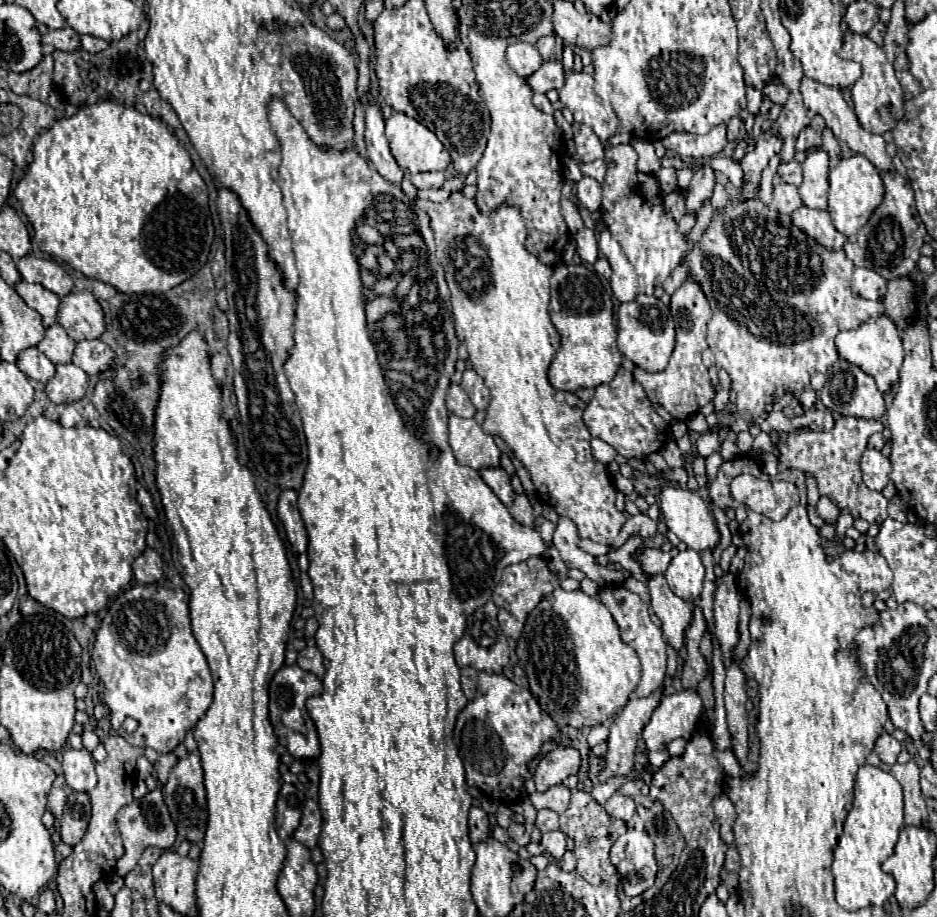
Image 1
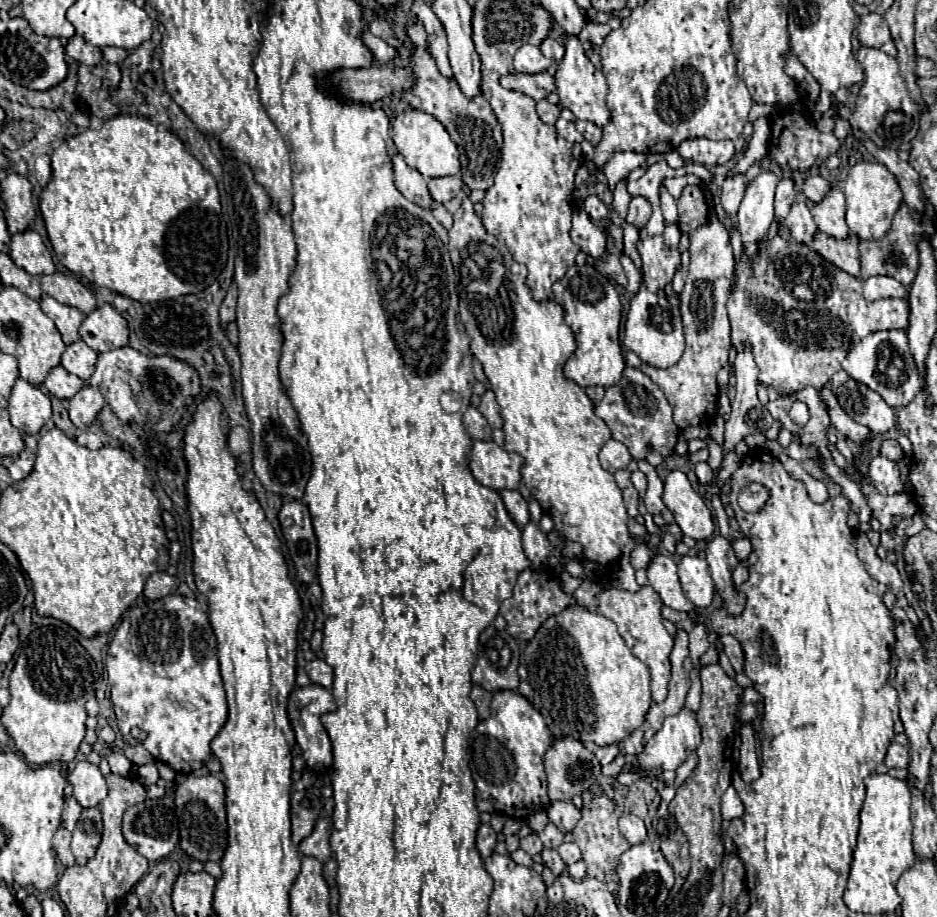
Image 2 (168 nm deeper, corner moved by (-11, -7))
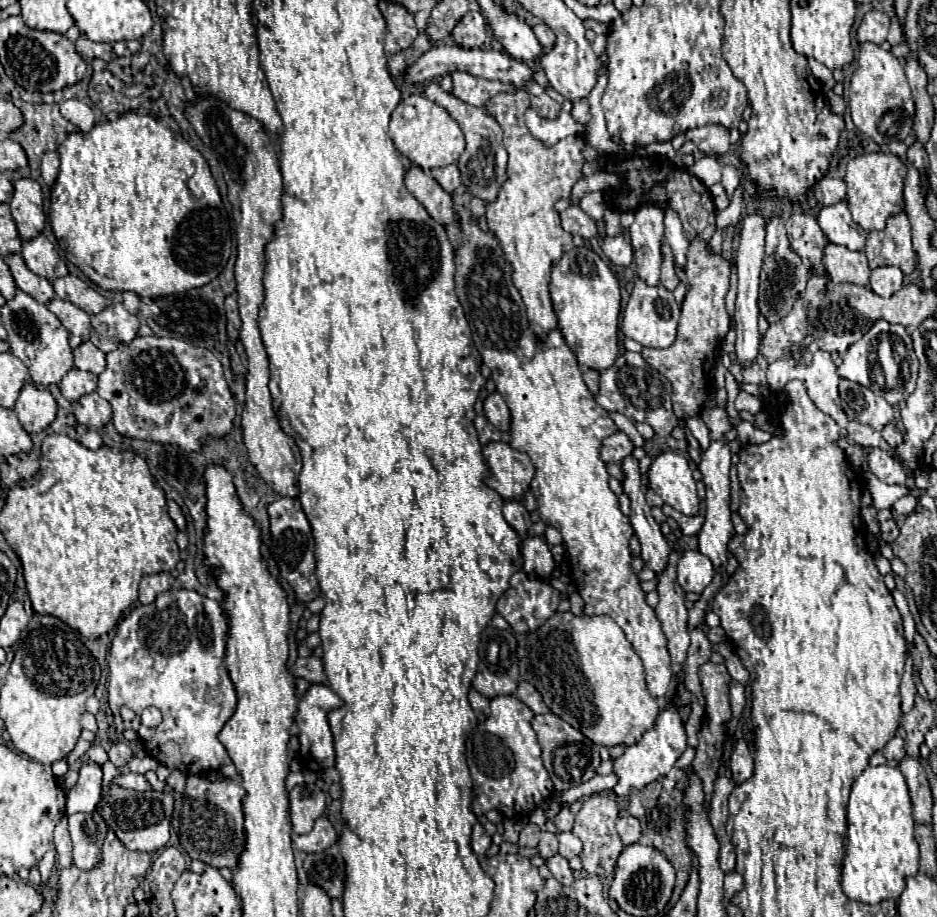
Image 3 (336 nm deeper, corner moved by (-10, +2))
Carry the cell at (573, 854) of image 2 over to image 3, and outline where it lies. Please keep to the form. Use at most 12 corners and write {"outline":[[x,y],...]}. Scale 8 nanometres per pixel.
{"outline":[[572,832],[558,834],[560,854],[564,858],[578,856],[582,842]]}

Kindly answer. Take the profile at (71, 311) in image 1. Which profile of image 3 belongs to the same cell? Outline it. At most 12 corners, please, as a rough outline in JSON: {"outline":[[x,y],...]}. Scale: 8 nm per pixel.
{"outline":[[120,302],[92,316],[90,342],[102,352],[134,340],[138,318]]}

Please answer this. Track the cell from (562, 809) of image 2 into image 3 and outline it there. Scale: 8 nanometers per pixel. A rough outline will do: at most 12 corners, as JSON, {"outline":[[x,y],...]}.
{"outline":[[568,806],[558,812],[554,824],[560,832],[572,830],[574,814]]}

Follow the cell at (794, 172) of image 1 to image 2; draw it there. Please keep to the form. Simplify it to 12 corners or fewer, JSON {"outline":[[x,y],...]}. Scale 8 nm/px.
{"outline":[[813,173],[805,179],[803,195],[813,203],[827,197],[831,183]]}

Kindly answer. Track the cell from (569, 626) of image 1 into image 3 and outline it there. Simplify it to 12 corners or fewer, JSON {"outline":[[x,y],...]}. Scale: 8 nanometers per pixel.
{"outline":[[556,612],[520,676],[594,744],[660,708],[610,616]]}

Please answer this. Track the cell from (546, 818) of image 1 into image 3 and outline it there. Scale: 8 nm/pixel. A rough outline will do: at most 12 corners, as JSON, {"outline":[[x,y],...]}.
{"outline":[[542,832],[538,850],[542,858],[558,852],[558,836]]}

